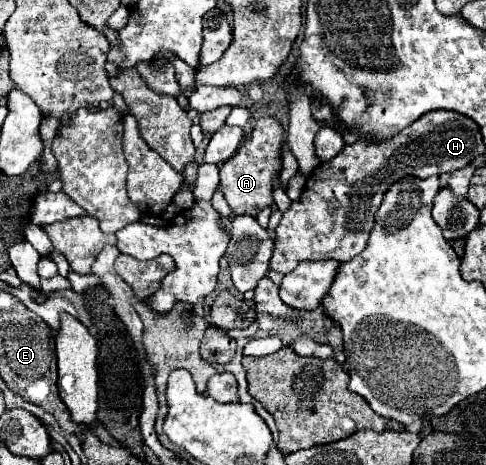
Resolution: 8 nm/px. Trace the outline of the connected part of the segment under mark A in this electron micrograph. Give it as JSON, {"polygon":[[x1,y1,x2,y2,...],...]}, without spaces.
{"polygon":[[265,117,257,121,255,131,251,133,249,139,241,143,237,153,221,165,219,189,235,215,257,217,265,207,273,205,273,181,279,177,283,167,281,157,283,143,285,143,283,125,275,117]]}

